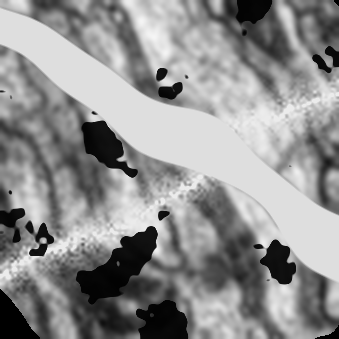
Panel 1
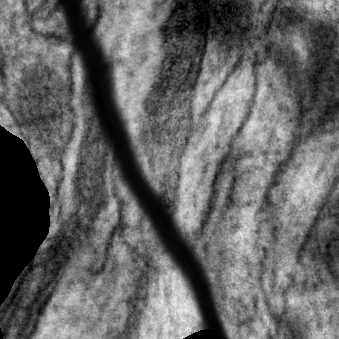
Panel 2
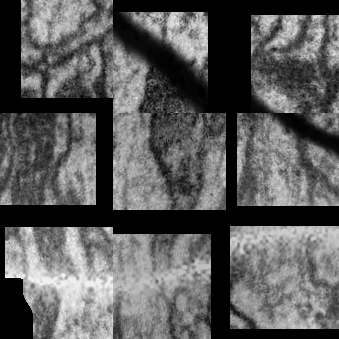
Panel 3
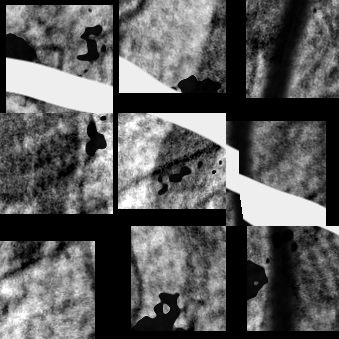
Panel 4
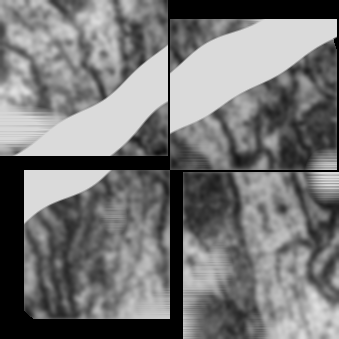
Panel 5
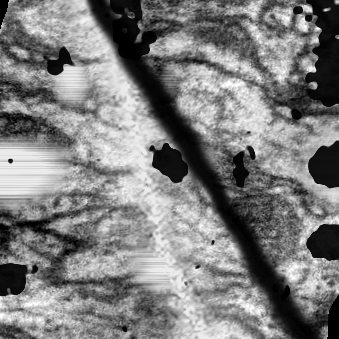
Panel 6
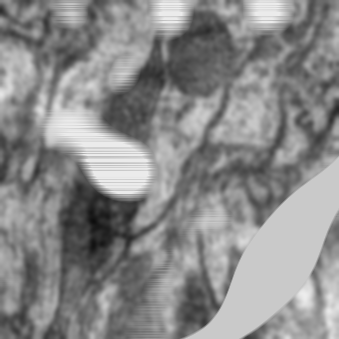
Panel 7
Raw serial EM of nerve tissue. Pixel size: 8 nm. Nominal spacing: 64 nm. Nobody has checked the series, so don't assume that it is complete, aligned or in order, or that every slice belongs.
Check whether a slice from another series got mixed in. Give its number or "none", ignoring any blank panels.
none

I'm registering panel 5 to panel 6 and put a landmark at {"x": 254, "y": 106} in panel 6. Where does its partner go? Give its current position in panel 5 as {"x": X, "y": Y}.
{"x": 296, "y": 246}

